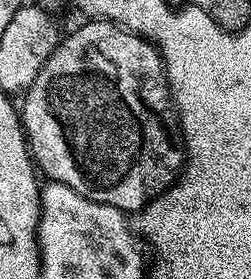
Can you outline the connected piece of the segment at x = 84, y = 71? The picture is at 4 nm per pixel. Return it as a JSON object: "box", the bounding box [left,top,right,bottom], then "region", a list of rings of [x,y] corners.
{"box":[21,18,185,214],"region":[[[91,18],[80,26],[76,32],[71,32],[60,39],[59,44],[53,50],[53,54],[41,66],[37,78],[27,87],[25,95],[22,97],[21,119],[23,131],[27,133],[27,147],[31,150],[31,159],[35,161],[36,169],[48,181],[56,180],[89,198],[93,202],[108,204],[114,208],[119,208],[128,214],[138,214],[147,203],[155,196],[171,187],[179,178],[179,173],[183,171],[185,163],[185,152],[181,147],[180,137],[173,127],[173,105],[171,102],[171,87],[167,84],[167,72],[163,69],[163,59],[159,49],[150,44],[145,37],[130,32],[128,28],[123,28],[120,24],[115,24],[112,20],[102,18]]]}

